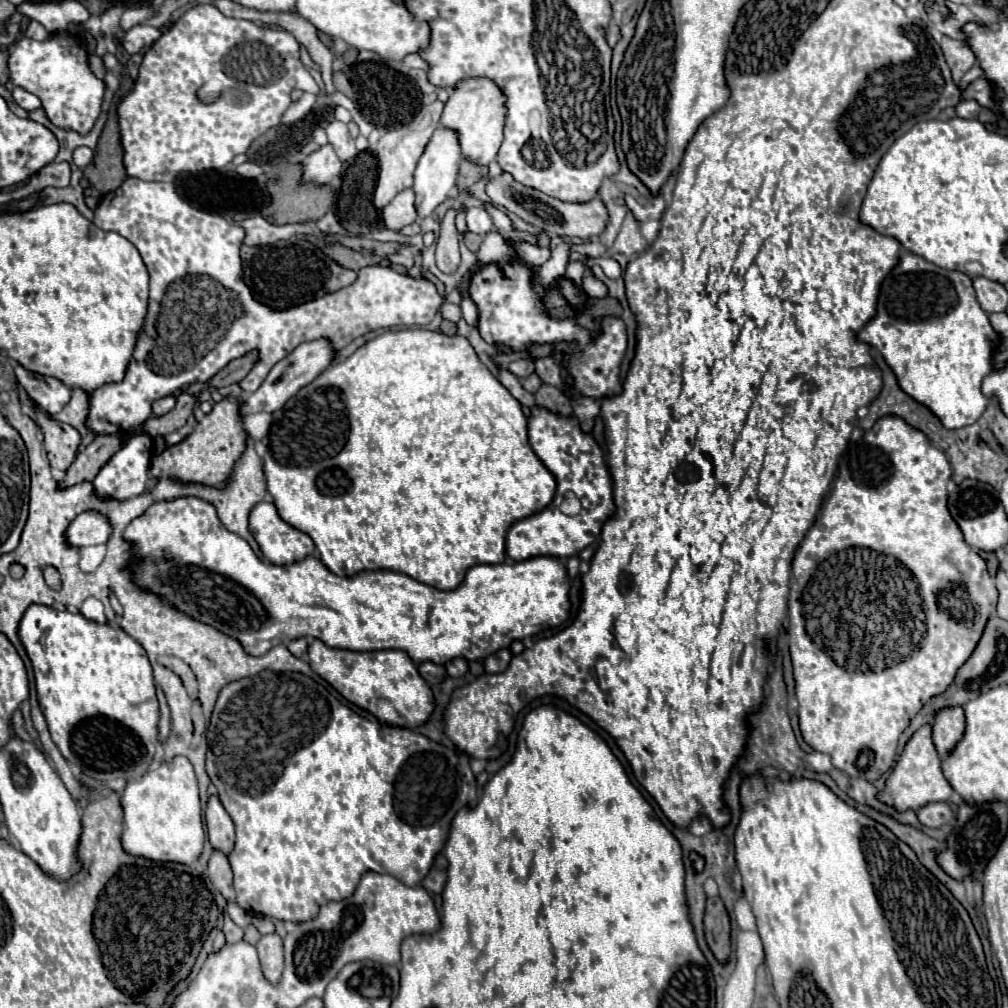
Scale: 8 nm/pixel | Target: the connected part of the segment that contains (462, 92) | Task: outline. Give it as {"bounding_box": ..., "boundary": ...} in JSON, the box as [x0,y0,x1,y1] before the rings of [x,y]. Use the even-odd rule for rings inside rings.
{"bounding_box":[441,77,507,165],"boundary":[[[467,77],[453,85],[449,101],[445,103],[441,125],[449,129],[457,129],[461,133],[461,139],[459,139],[461,149],[469,161],[479,165],[489,165],[495,159],[503,141],[503,127],[505,127],[505,115],[507,115],[505,101],[507,97],[503,89],[487,77]]]}

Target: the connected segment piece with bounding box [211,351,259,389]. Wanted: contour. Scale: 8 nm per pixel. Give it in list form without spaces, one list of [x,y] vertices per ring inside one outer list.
[[[249,351],[247,355],[231,361],[225,369],[221,369],[213,379],[211,379],[211,389],[217,389],[217,387],[225,387],[225,385],[231,385],[235,381],[241,381],[249,371],[251,367],[259,361],[259,353],[257,351]]]

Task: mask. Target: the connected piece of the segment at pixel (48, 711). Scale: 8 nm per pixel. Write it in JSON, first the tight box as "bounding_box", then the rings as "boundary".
{"bounding_box":[17,605,159,781],"boundary":[[[31,605],[21,617],[17,633],[33,665],[39,707],[61,755],[79,769],[91,767],[93,779],[111,781],[117,777],[141,777],[155,753],[159,721],[153,671],[145,649],[117,625],[97,623],[81,613],[47,605]]]}

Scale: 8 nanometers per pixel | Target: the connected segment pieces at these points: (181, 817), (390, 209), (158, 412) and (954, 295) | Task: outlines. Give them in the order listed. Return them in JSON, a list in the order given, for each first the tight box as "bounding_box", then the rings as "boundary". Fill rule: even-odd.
[{"bounding_box":[121,757,205,865],"boundary":[[[173,757],[169,765],[163,763],[157,771],[129,783],[121,795],[121,805],[125,811],[121,843],[127,853],[151,861],[177,861],[185,865],[193,865],[199,859],[205,843],[205,831],[197,777],[187,757]]]},{"bounding_box":[383,189,417,231],"boundary":[[[405,189],[403,199],[393,199],[383,209],[383,223],[387,229],[393,229],[393,231],[399,231],[405,225],[411,225],[415,219],[417,219],[417,209],[415,209],[413,189]]]},{"bounding_box":[153,397,175,417],"boundary":[[[163,397],[163,399],[153,403],[153,415],[161,417],[161,415],[169,413],[173,407],[175,407],[175,397]]]},{"bounding_box":[859,253,1001,429],"boundary":[[[905,253],[899,265],[883,281],[877,315],[859,331],[859,339],[883,353],[889,367],[897,373],[901,389],[929,407],[947,429],[975,423],[993,401],[993,397],[983,395],[981,381],[993,371],[991,355],[999,347],[1001,337],[991,327],[989,315],[977,303],[971,277],[961,271],[947,271],[915,253]]]}]

